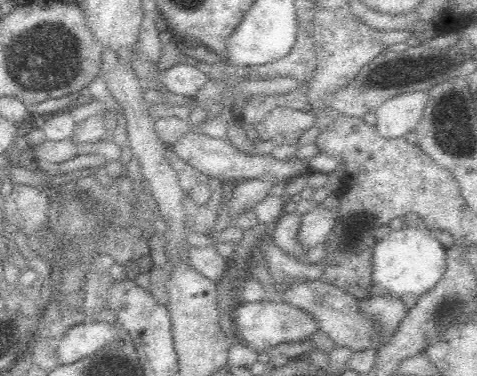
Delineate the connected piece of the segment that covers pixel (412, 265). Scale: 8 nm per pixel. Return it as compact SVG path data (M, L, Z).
M401 228L390 230L379 241L373 250L373 266L371 268L372 285L394 298L405 297L418 299L437 285L446 271L446 246L441 244L433 234L433 230L419 228Z

